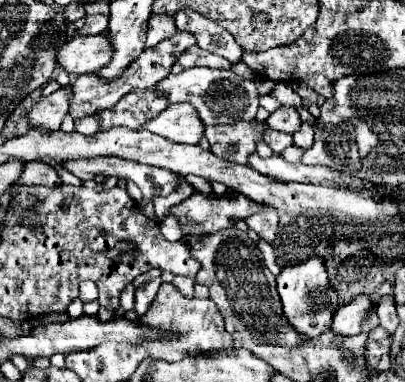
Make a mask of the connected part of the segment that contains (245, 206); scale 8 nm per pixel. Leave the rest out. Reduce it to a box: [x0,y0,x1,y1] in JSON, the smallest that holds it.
[170,190,262,238]

